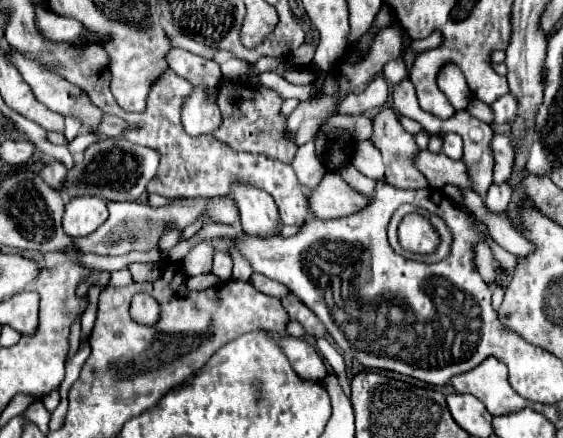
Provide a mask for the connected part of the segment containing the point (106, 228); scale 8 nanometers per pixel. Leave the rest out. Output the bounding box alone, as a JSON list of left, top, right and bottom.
[71,196,239,256]

